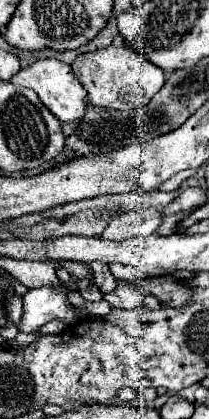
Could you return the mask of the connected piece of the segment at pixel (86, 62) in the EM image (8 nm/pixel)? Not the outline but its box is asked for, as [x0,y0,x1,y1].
[73,42,165,110]

